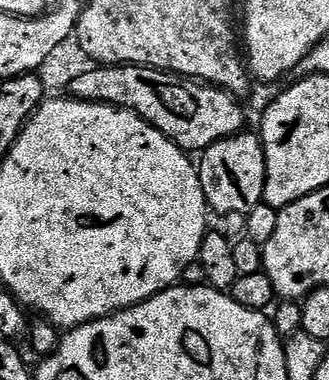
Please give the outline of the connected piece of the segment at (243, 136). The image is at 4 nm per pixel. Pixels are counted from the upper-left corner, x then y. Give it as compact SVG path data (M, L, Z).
M244 130L238 132L236 136L219 140L213 146L203 149L198 157L197 167L199 169L201 190L207 199L207 207L212 213L220 212L223 216L243 218L246 217L248 212L255 209L258 204L263 203L263 191L265 190L265 178L267 177L265 150L263 149L262 139L254 131L251 132L250 130Z

